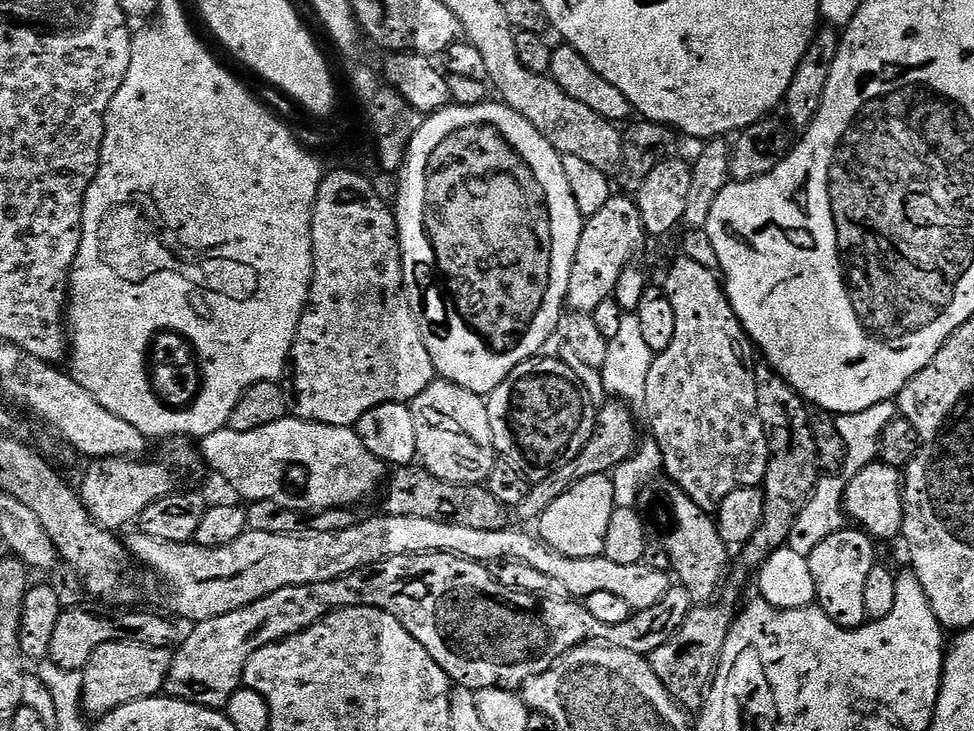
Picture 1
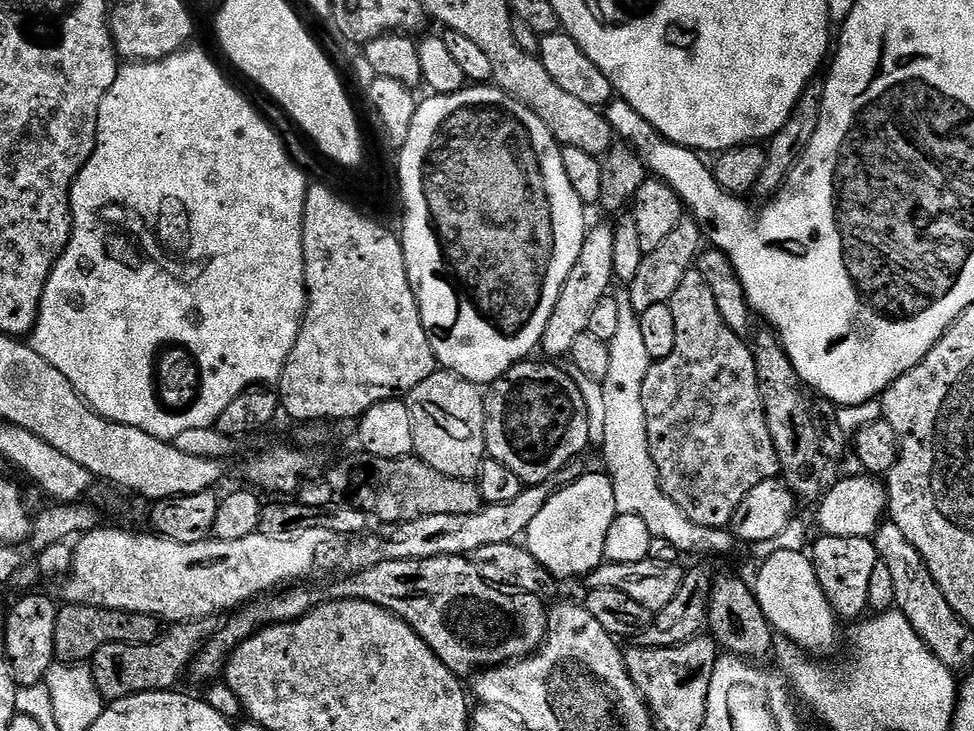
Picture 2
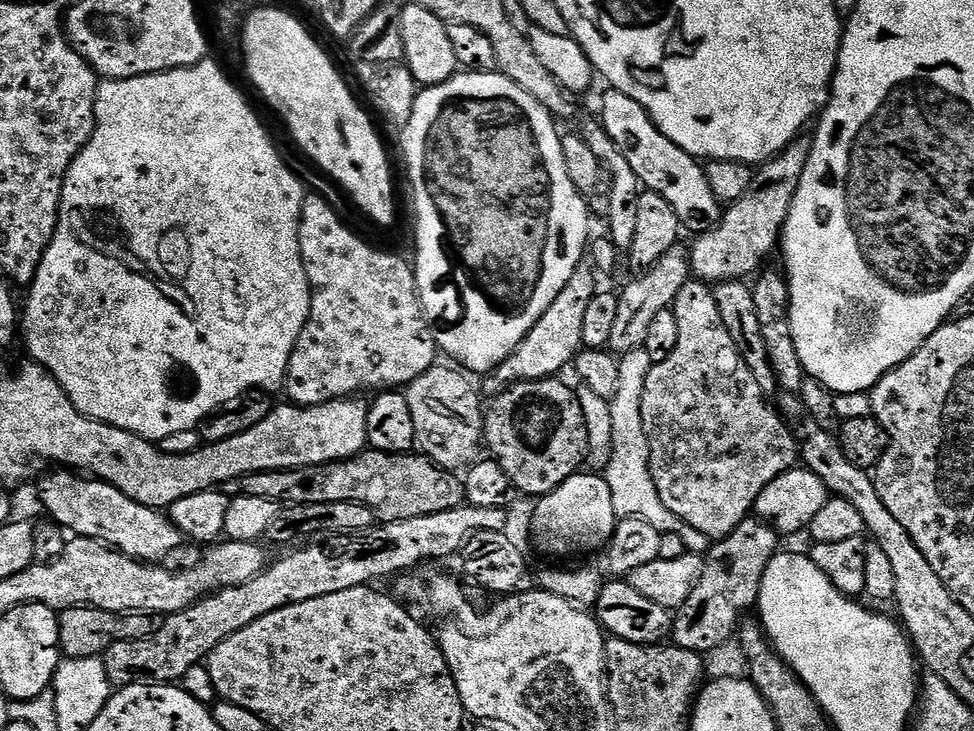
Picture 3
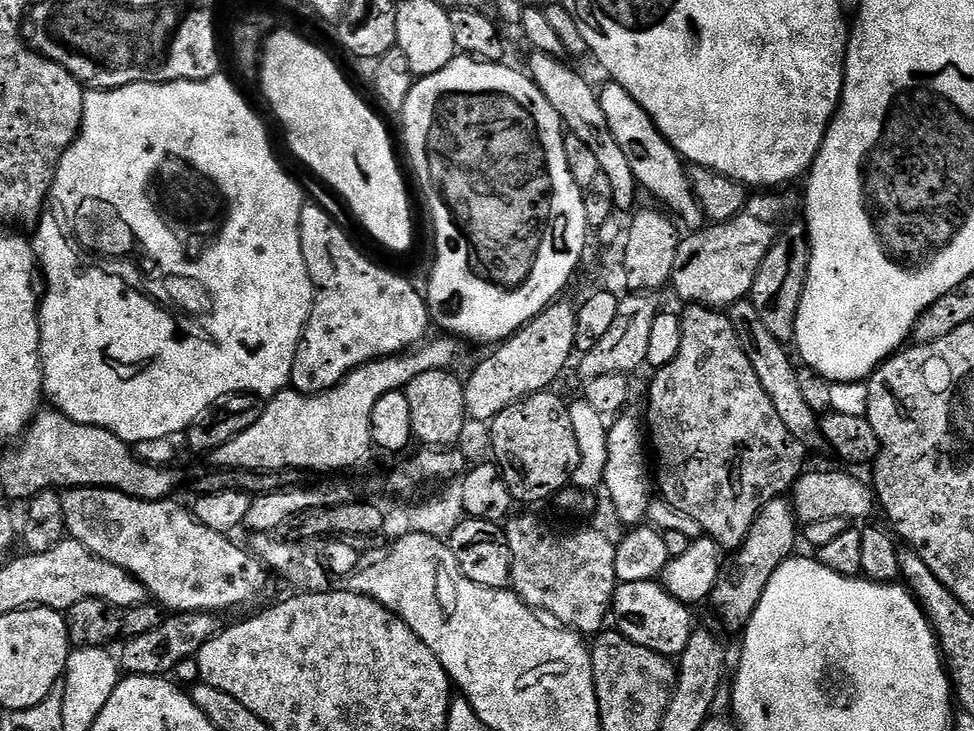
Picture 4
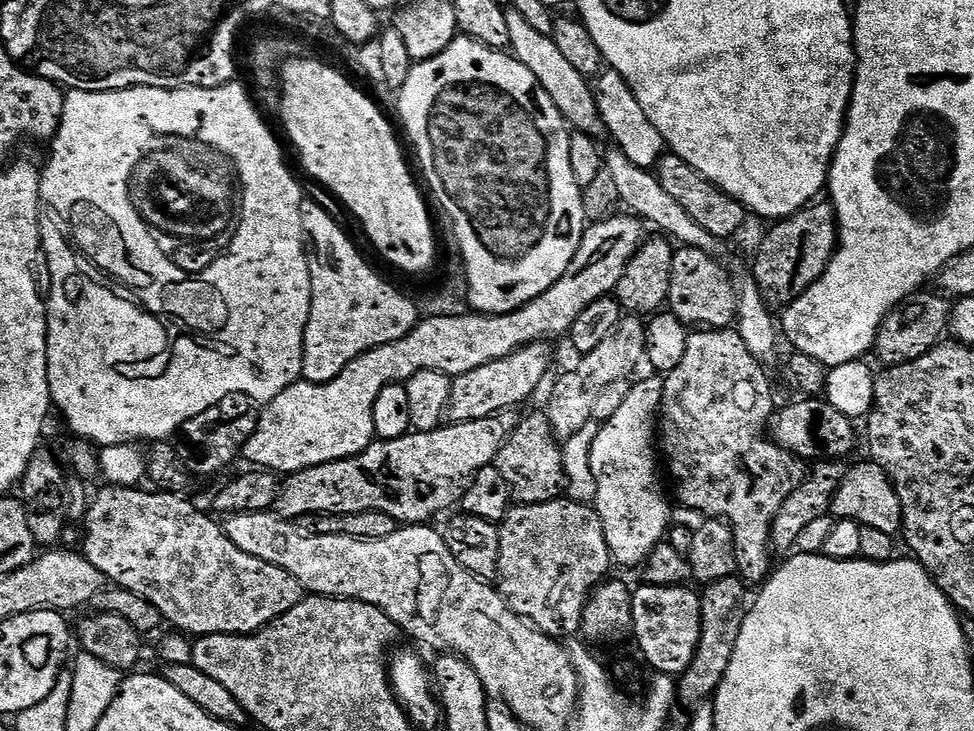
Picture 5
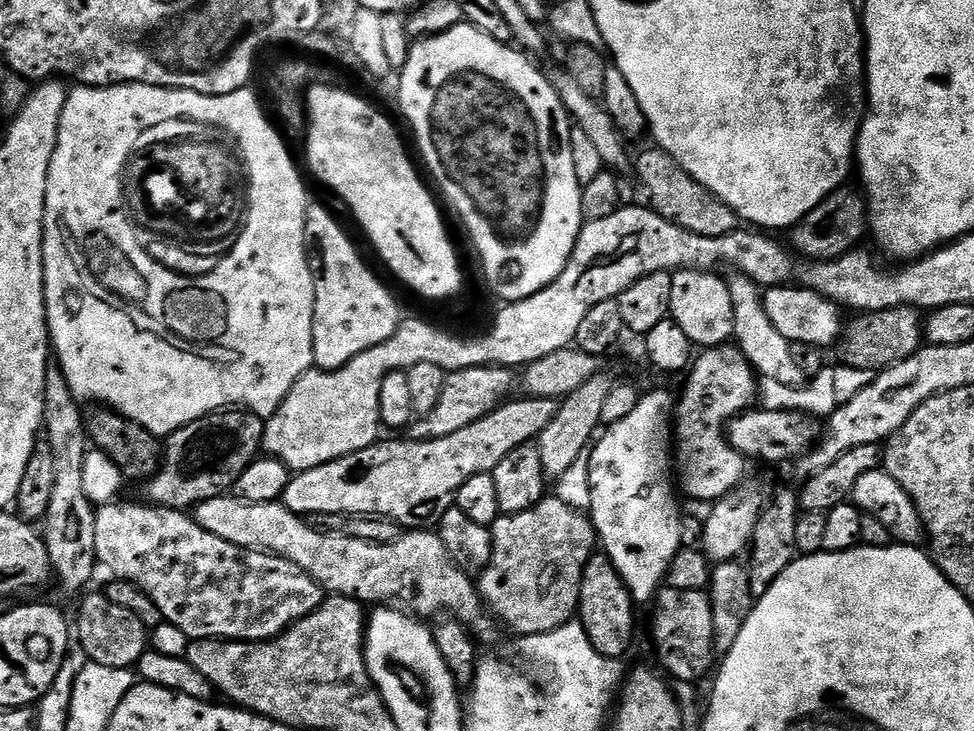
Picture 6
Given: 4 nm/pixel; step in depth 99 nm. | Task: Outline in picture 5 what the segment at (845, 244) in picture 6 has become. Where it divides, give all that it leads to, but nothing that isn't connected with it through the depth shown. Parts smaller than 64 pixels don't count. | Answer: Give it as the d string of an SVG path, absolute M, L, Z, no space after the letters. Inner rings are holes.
M813 202L792 216L786 216L771 225L760 240L756 261L751 261L752 277L768 307L783 310L797 300L811 284L820 280L838 247L836 211L831 203Z

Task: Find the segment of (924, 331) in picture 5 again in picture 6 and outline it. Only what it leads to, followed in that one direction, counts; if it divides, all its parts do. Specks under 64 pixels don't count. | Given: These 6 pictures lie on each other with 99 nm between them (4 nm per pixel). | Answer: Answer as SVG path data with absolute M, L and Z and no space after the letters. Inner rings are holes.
M891 308L881 312L865 312L851 317L853 320L843 325L842 335L834 345L837 361L846 367L856 367L873 374L879 374L885 368L894 366L906 358L910 358L922 346L922 316L915 308Z

